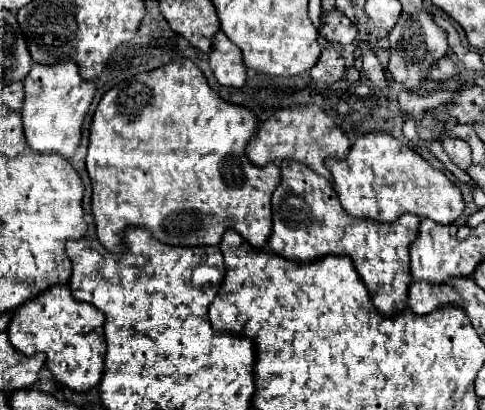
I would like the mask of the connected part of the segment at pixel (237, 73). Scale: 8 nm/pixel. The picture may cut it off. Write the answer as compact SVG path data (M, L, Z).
M223 31L213 37L213 45L215 49L209 53L209 65L215 79L227 87L243 87L245 63L241 63L241 49L237 49Z

